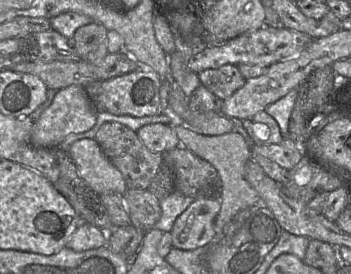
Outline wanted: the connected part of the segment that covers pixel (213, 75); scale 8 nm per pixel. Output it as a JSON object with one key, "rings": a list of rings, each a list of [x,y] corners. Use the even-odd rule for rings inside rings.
{"rings":[[[232,64],[204,70],[198,77],[201,85],[222,101],[241,88],[246,81],[238,67]]]}

